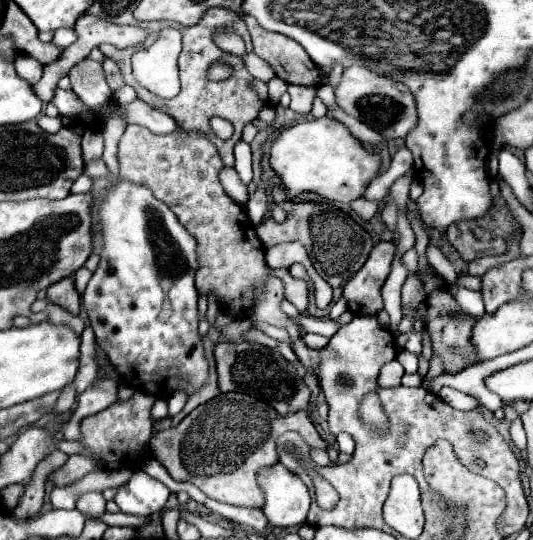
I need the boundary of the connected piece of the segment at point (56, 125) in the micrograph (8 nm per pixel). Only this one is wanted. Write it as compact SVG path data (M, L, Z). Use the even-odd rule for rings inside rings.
M41 116L41 118L37 120L37 124L39 124L45 132L49 132L49 134L55 134L55 132L59 132L59 128L63 128L63 122L61 122L59 116L55 116L55 118Z

